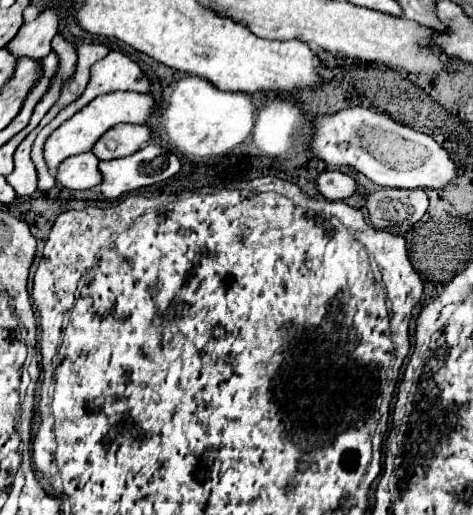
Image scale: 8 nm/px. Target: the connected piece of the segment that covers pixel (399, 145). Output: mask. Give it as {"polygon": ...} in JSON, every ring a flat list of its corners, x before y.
{"polygon":[[347,107,333,115,319,115,311,121,311,125,313,125,313,135,307,141,307,147,315,159,325,161,327,165,333,165,333,167,343,167,343,165,353,167,381,187,397,187,397,189,435,187,435,189,439,189,457,179,457,167,455,167,453,159,449,157,449,153,443,147,439,147,433,141,433,137,429,137,421,131,415,131,407,125,401,125,395,119,391,119,389,115,375,113,367,107]]}

